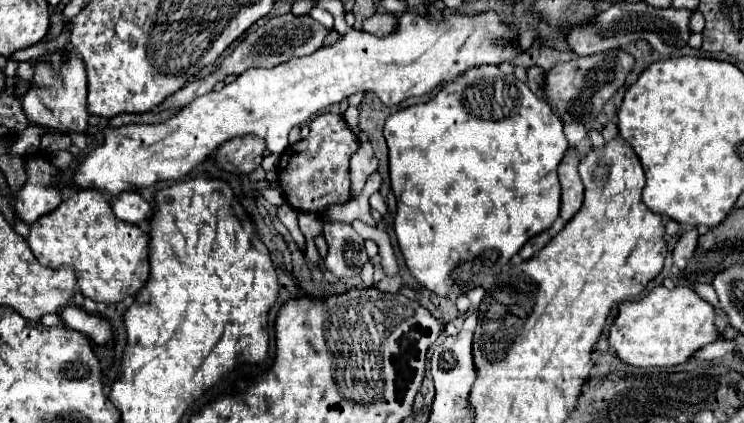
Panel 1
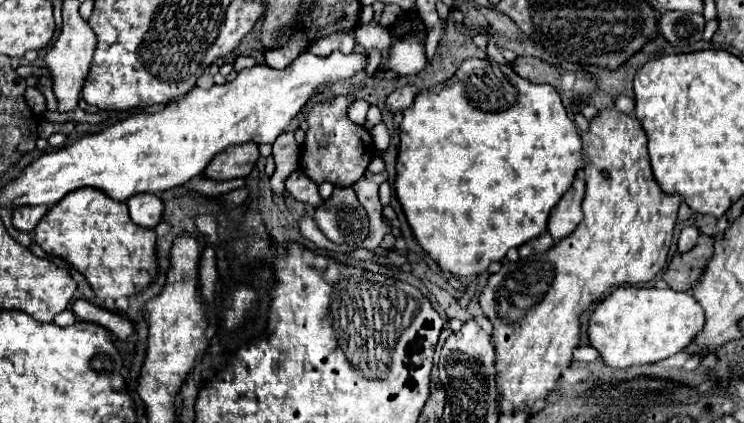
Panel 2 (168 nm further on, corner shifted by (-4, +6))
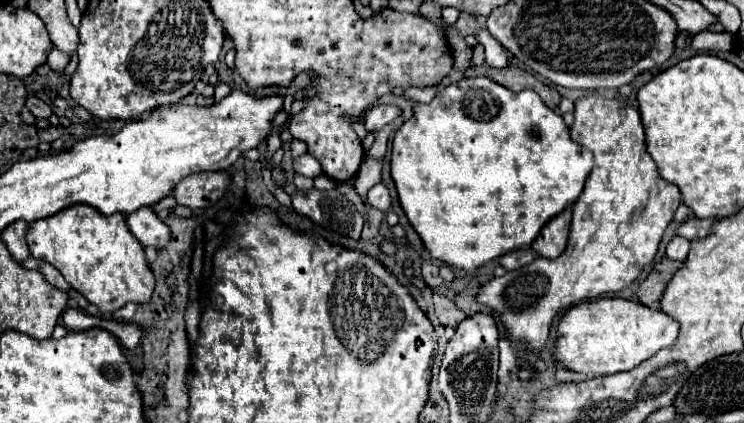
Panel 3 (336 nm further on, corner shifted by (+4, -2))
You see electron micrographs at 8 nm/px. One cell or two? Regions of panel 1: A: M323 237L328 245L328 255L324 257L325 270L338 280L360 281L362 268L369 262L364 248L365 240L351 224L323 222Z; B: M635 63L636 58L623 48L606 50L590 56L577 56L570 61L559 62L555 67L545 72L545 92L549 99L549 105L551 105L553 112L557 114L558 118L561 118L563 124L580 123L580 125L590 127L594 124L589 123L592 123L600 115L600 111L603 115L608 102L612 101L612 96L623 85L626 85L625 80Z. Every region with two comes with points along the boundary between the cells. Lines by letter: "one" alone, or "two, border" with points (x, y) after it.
A: one
B: one

